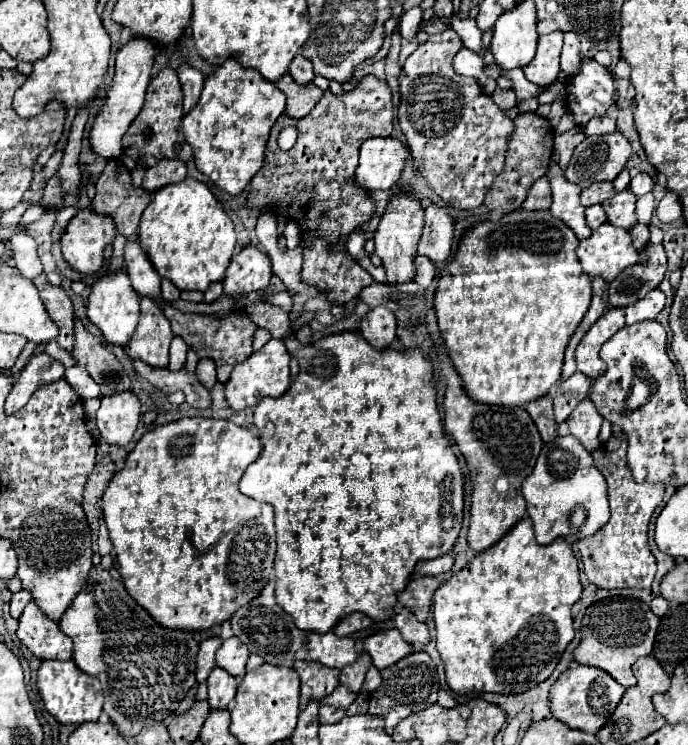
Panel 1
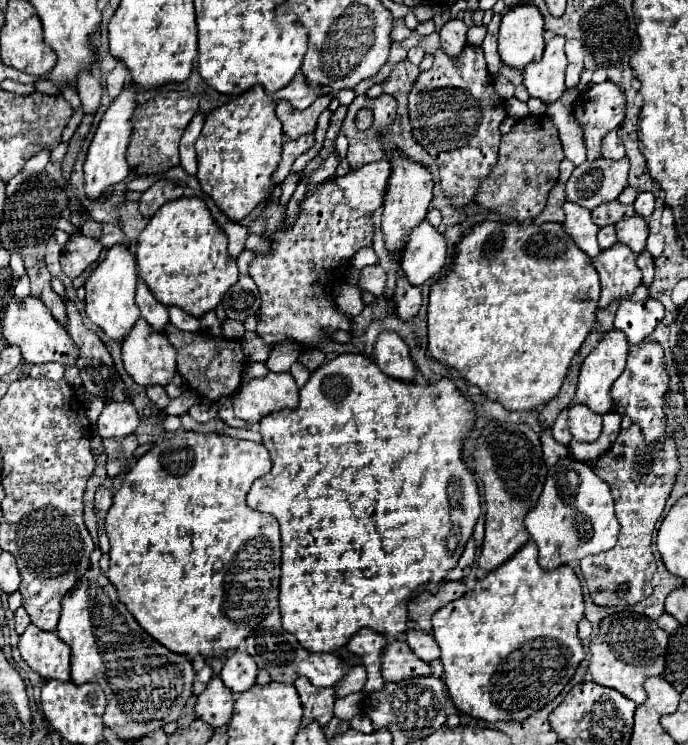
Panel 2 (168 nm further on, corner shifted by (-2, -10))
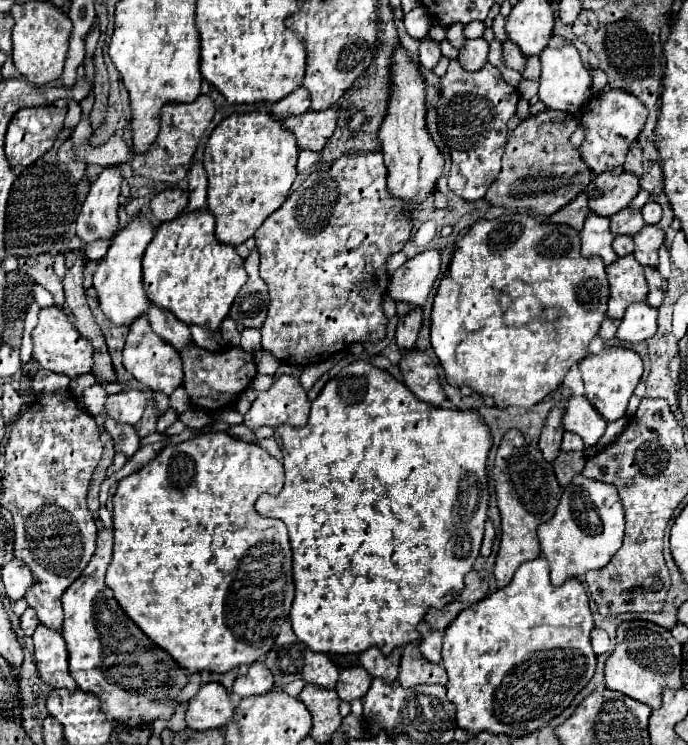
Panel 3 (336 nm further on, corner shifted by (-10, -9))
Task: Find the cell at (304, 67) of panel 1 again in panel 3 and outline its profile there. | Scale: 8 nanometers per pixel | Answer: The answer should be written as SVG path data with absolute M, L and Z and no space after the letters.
M298 87L298 91L286 95L286 99L280 99L278 103L270 105L270 113L276 117L286 115L302 115L310 109L310 95L304 87Z

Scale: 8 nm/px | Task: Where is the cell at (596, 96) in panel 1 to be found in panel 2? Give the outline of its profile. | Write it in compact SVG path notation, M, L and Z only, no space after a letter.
M614 82L594 84L574 102L574 116L584 128L588 160L602 158L600 144L604 136L616 130L626 116L624 92Z

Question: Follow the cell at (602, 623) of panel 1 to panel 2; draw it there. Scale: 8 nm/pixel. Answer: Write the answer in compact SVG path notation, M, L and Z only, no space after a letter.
M618 612L602 620L598 634L590 642L590 666L594 682L606 688L614 688L636 704L646 702L644 680L650 676L660 676L666 664L668 634L658 628L654 620L636 612Z

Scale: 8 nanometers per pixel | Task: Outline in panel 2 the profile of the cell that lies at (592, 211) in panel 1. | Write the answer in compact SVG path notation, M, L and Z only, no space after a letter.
M606 226L606 228L600 228L598 232L598 242L600 242L600 248L612 248L618 240L616 240L616 230L614 226Z

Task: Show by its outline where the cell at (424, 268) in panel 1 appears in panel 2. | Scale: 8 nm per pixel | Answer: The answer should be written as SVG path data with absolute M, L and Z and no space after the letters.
M400 276L394 288L394 294L392 294L392 302L394 302L394 310L400 316L400 320L406 322L418 314L422 306L422 292L420 288L414 288L412 284L406 284L406 280L402 280Z

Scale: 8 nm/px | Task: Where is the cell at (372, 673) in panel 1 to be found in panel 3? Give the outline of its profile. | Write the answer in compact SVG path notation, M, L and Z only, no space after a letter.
M370 647L364 653L360 653L360 663L362 663L362 667L366 667L366 671L372 677L380 677L380 679L386 679L388 683L392 683L398 677L400 653L402 653L400 647L394 649L390 655L382 655L382 651L378 647Z

